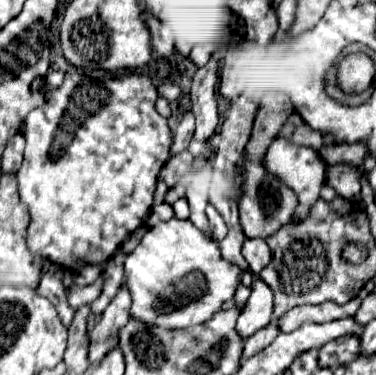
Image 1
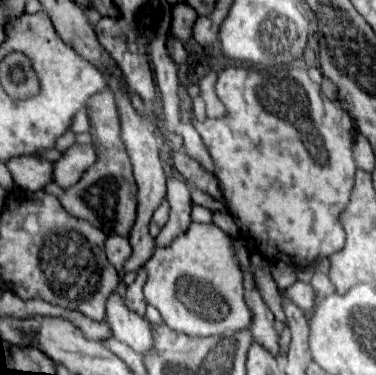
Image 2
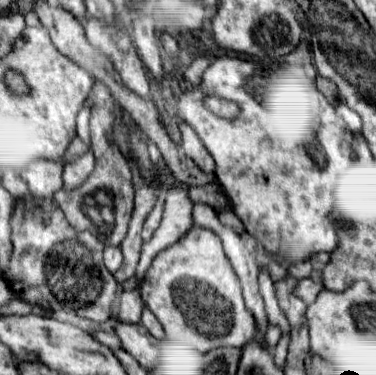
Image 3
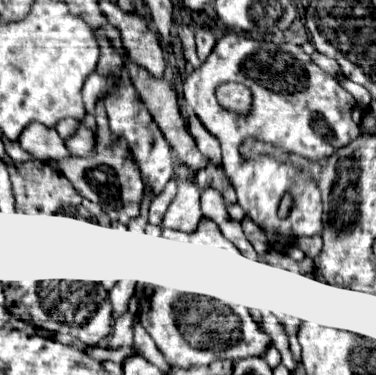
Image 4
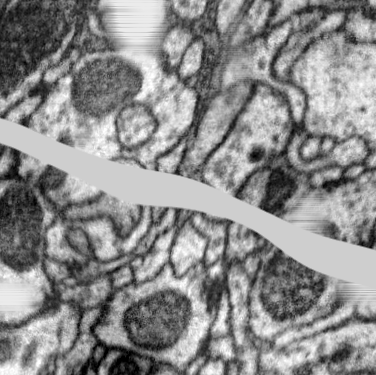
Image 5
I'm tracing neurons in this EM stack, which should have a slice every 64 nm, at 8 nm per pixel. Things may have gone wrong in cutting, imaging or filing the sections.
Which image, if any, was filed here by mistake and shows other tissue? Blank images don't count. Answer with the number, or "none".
none

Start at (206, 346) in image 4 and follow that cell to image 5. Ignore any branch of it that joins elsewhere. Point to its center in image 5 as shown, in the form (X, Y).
(173, 314)

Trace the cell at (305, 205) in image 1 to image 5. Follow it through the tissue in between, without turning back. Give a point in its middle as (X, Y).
(308, 150)

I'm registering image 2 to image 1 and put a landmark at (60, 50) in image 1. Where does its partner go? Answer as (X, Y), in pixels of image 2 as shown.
(314, 52)

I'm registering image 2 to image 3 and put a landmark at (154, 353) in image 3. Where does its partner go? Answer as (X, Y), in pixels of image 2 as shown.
(155, 348)

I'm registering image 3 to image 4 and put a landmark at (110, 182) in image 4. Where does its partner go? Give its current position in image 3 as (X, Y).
(104, 206)

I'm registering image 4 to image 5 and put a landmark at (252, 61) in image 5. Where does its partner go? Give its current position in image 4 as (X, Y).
(136, 47)

